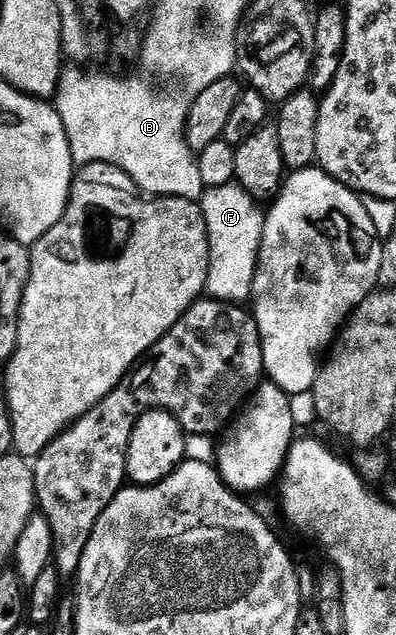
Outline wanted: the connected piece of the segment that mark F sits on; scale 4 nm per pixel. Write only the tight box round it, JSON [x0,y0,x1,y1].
[200,183,265,304]

